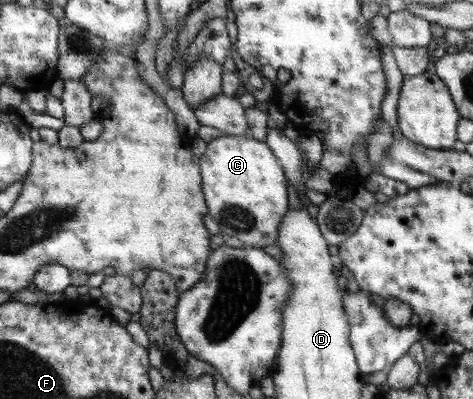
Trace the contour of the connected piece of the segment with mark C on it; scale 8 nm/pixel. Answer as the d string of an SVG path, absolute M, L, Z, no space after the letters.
M221 135L207 143L202 158L202 195L208 206L208 214L218 223L219 232L234 236L244 246L259 248L275 244L282 218L288 214L286 180L281 164L273 156L265 142L257 142L250 136Z

